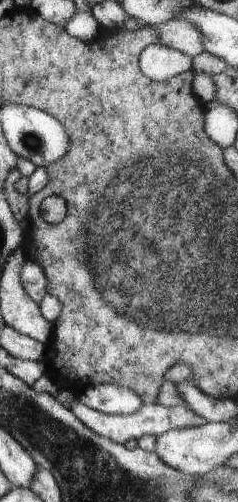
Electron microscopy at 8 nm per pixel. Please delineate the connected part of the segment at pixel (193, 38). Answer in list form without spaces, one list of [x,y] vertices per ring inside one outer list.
[[[141,20],[135,21],[140,26],[149,26],[149,28],[155,28],[157,34],[159,34],[159,45],[168,46],[173,50],[178,50],[183,54],[193,58],[197,54],[202,52],[201,48],[201,32],[194,26],[191,26],[187,20],[173,20],[161,22],[159,24],[145,24]]]

